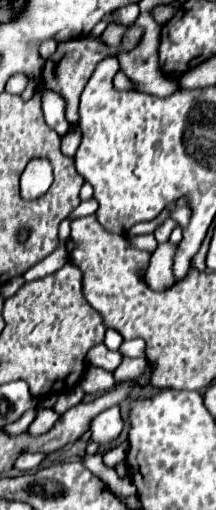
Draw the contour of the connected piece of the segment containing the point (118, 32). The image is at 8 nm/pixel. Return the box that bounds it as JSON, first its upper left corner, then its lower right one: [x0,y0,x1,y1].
[102,24,129,46]

